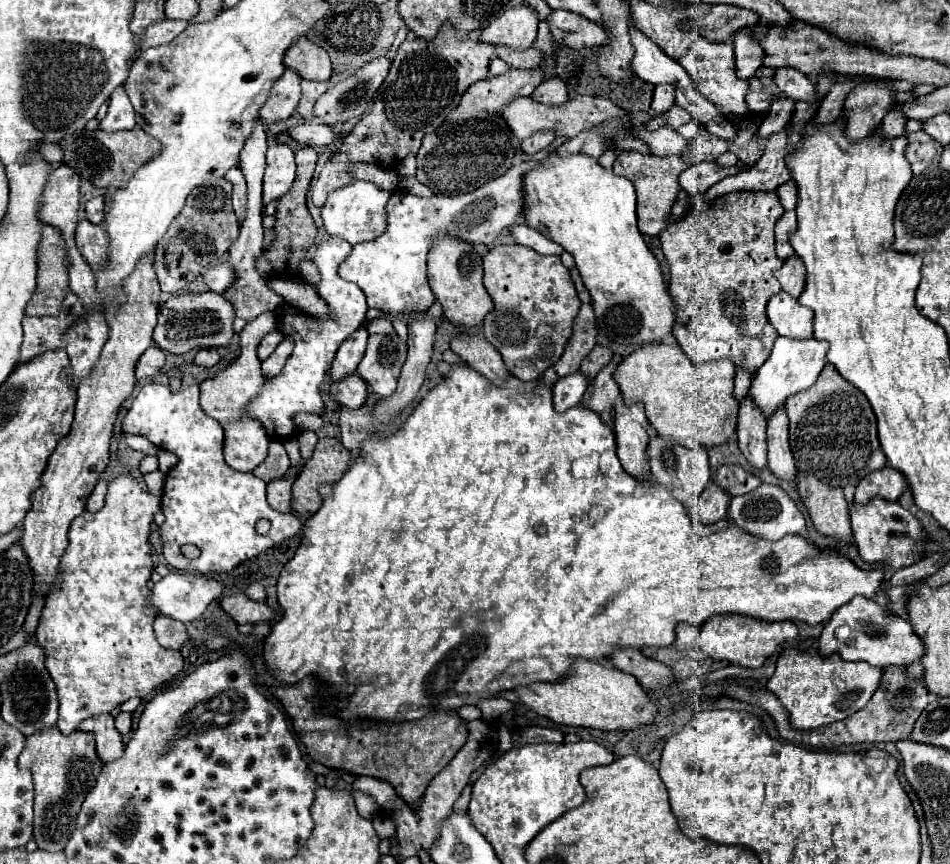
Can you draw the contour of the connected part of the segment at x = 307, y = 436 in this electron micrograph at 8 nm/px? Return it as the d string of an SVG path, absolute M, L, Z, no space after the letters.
M306 430L306 432L298 434L298 446L300 446L300 454L302 454L302 458L304 458L304 460L312 456L316 442L318 442L318 436L316 436L316 432L310 432L310 430Z

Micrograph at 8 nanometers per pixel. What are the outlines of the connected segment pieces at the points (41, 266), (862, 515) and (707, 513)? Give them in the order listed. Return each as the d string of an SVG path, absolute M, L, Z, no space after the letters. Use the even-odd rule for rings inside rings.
M44 224L42 240L38 244L38 274L36 290L26 306L26 316L56 316L62 298L70 292L66 278L66 256L62 236L56 228Z
M872 498L868 504L854 504L850 510L850 522L858 552L866 562L886 562L898 570L924 558L928 536L920 522L898 502Z
M708 484L706 490L702 490L700 494L700 500L698 500L698 506L694 506L690 510L692 514L692 520L696 524L714 524L718 520L722 520L726 516L726 508L730 504L732 496L722 490L718 484Z

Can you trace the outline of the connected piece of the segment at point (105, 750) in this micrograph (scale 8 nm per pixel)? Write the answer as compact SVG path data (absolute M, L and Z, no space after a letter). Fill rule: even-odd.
M98 714L96 718L86 718L80 724L80 728L94 732L96 752L102 762L112 762L122 756L122 750L124 750L122 734L116 730L112 714Z

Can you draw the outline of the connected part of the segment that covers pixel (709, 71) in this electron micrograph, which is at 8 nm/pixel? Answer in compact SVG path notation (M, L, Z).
M698 36L694 40L694 44L688 48L688 52L682 58L678 58L678 64L692 76L696 88L710 102L714 102L718 108L728 108L730 112L736 112L736 114L746 114L748 112L744 96L750 92L750 88L734 72L734 46L732 46L730 40L710 42L708 38Z

